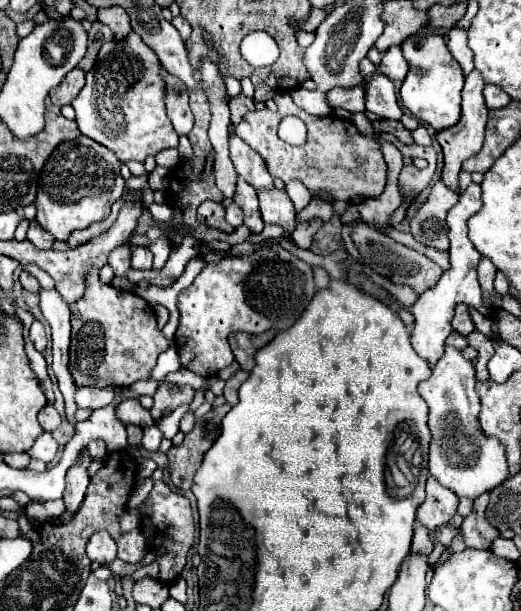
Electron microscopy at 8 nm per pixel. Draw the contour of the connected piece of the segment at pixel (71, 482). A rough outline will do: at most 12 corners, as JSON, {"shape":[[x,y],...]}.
{"shape":[[80,449],[76,463],[66,473],[70,494],[64,494],[66,510],[78,511],[86,495],[90,453]]}

